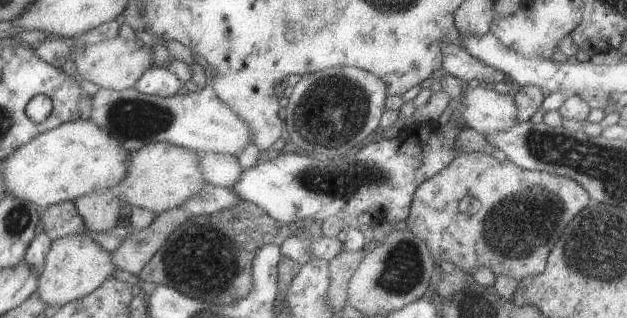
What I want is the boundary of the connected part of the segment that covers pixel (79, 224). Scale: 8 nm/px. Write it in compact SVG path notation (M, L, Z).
M73 200L44 209L42 220L42 229L47 230L54 241L90 232L87 221Z

